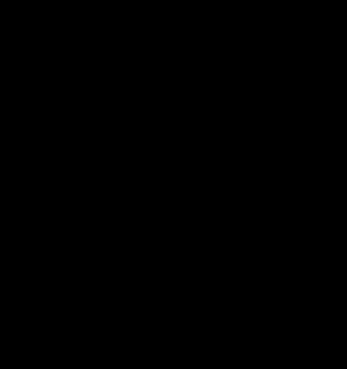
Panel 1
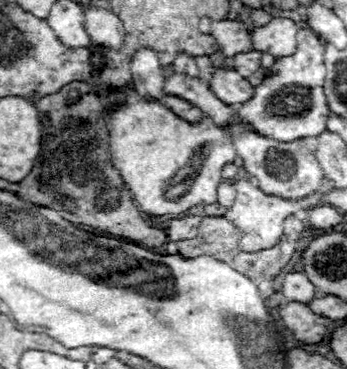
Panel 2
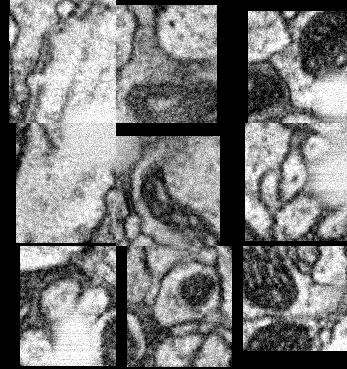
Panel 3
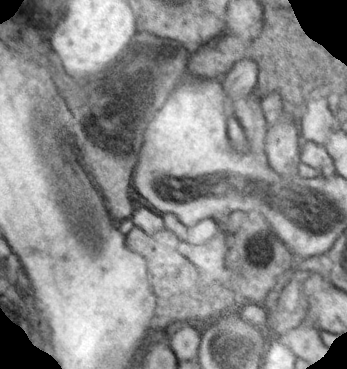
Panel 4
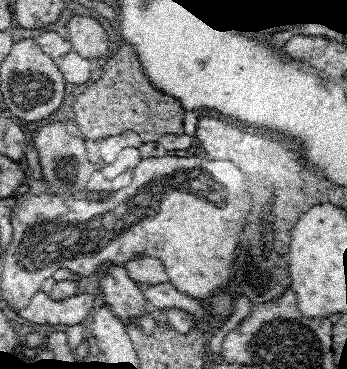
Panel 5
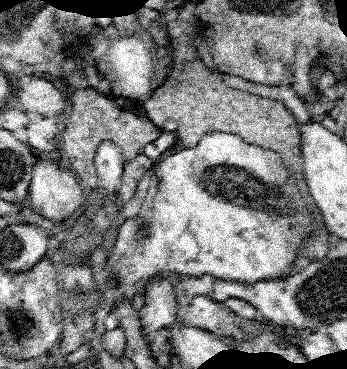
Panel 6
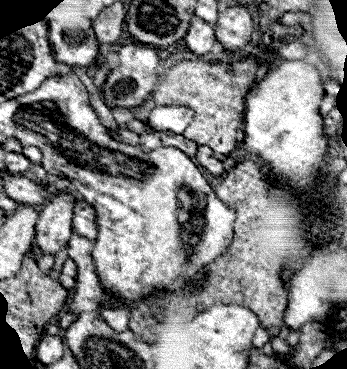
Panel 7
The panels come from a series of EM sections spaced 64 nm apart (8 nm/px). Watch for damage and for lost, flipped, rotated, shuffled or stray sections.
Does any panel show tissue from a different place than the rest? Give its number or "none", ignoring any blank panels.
none

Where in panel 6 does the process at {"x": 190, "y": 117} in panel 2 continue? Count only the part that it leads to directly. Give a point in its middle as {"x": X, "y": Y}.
{"x": 189, "y": 288}

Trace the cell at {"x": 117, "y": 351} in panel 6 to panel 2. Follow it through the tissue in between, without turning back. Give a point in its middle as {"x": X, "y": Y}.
{"x": 247, "y": 63}

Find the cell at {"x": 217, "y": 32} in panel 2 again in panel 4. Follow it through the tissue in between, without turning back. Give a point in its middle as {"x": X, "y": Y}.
{"x": 317, "y": 121}

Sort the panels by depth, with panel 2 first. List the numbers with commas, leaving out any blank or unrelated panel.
2, 4, 3, 5, 7, 6

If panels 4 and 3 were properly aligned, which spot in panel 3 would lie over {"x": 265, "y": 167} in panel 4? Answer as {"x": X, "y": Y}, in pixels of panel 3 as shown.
{"x": 264, "y": 230}

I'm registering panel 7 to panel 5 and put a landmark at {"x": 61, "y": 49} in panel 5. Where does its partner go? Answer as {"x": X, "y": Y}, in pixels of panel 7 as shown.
{"x": 209, "y": 13}

